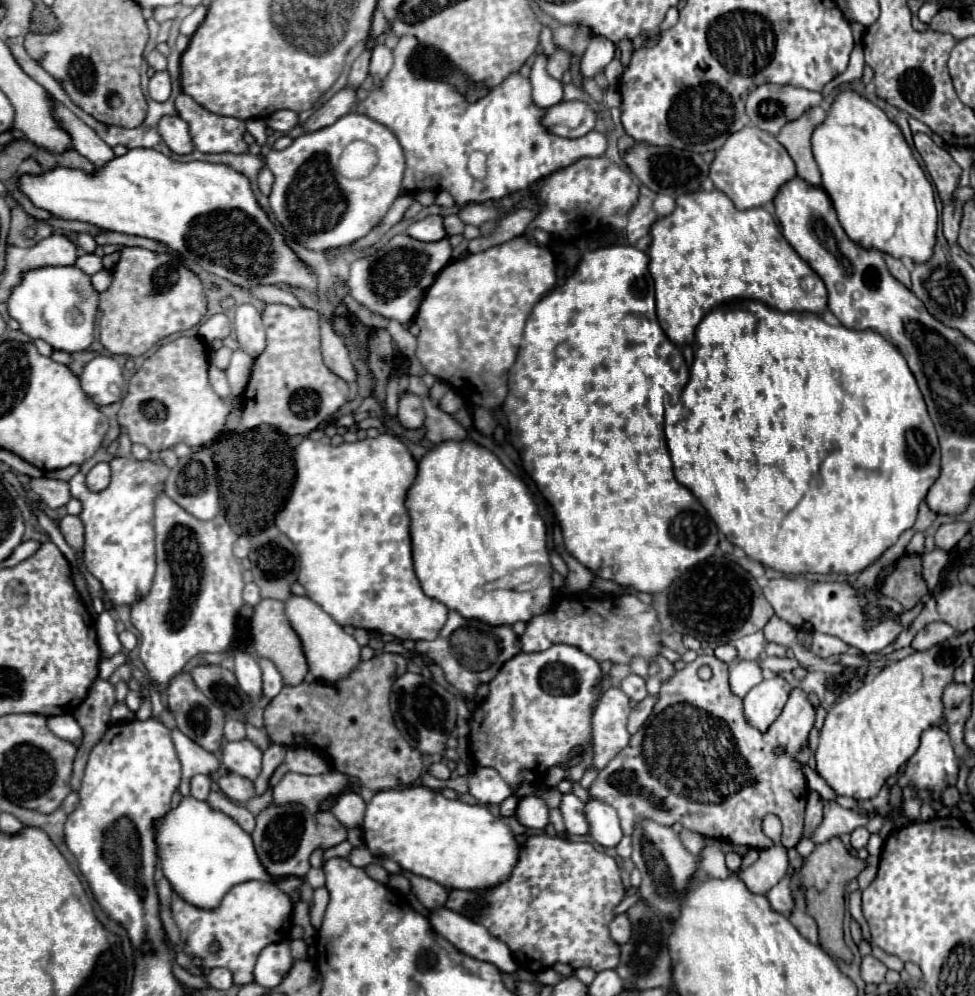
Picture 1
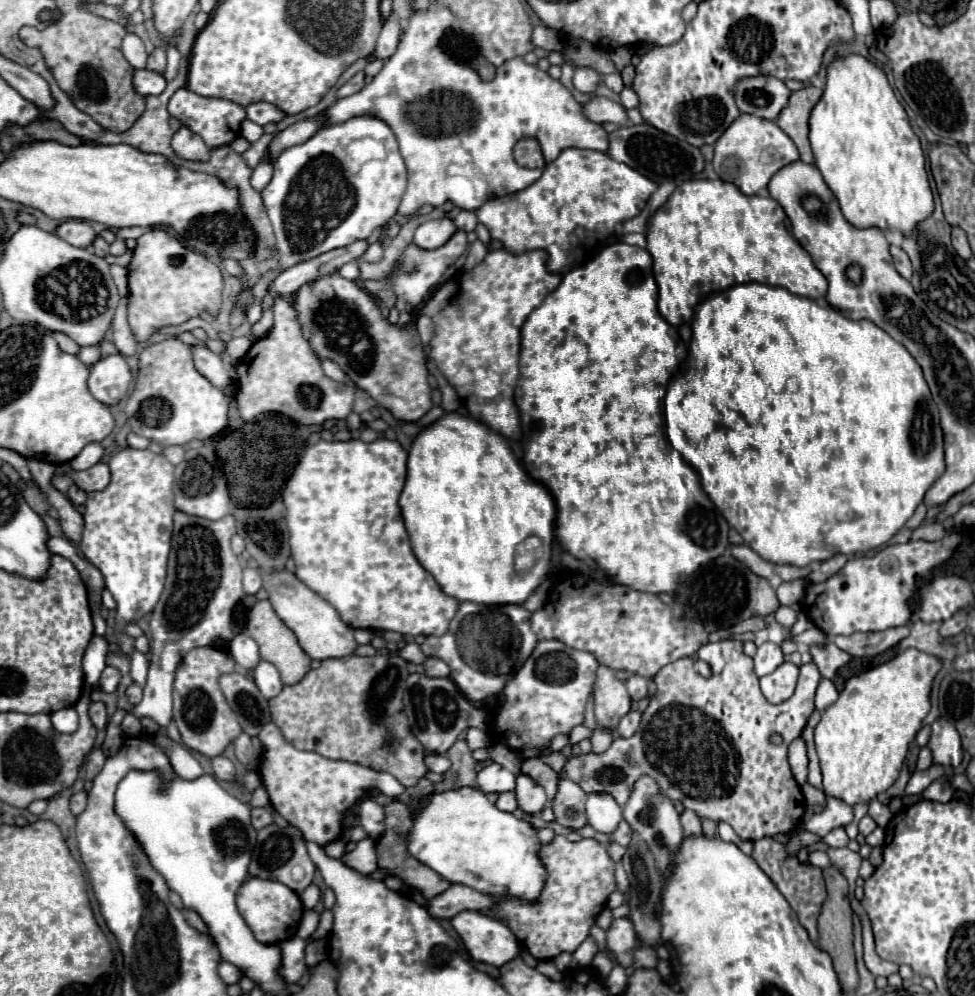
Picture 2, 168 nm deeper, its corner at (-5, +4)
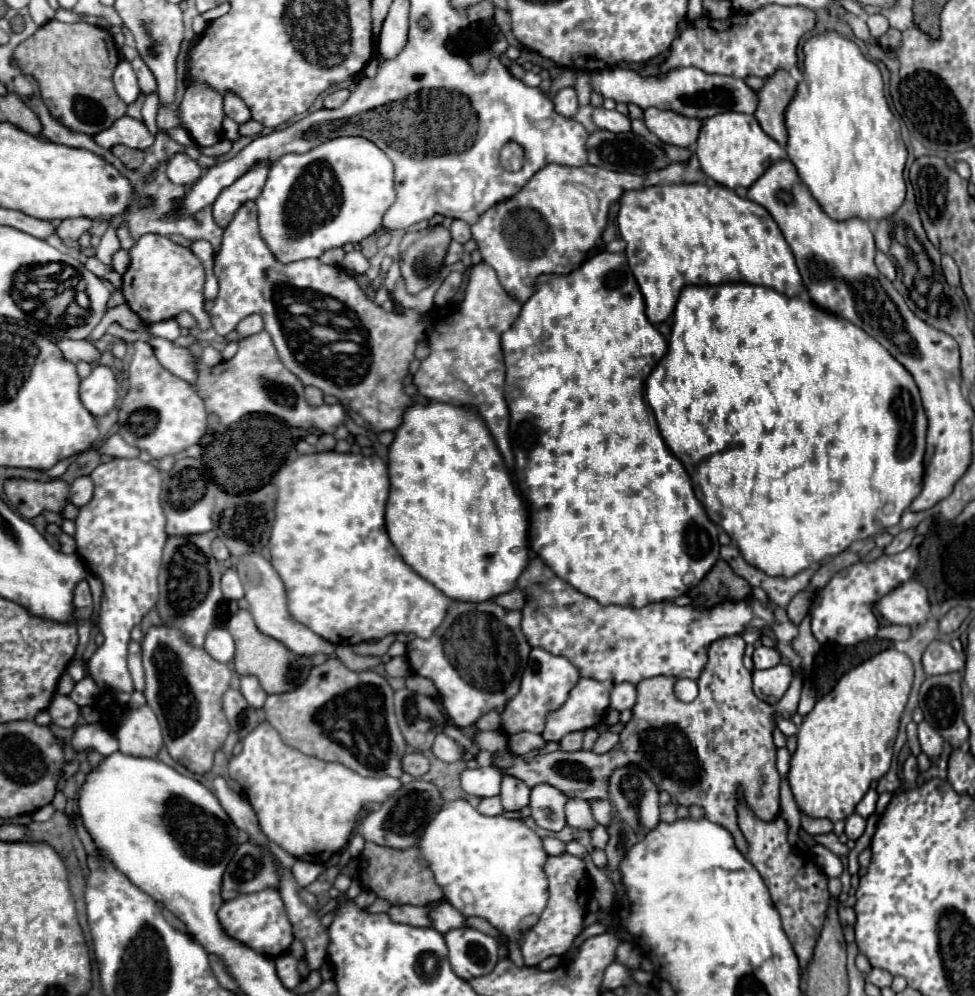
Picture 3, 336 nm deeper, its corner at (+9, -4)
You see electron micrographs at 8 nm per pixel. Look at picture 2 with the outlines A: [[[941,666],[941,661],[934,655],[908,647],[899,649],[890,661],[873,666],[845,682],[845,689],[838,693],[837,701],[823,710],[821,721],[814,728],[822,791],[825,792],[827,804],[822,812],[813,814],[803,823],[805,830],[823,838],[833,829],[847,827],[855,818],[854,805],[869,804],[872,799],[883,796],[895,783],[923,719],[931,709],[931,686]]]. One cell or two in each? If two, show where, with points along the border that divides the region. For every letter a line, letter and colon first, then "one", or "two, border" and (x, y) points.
A: two, border (826, 797), (839, 798), (852, 808)

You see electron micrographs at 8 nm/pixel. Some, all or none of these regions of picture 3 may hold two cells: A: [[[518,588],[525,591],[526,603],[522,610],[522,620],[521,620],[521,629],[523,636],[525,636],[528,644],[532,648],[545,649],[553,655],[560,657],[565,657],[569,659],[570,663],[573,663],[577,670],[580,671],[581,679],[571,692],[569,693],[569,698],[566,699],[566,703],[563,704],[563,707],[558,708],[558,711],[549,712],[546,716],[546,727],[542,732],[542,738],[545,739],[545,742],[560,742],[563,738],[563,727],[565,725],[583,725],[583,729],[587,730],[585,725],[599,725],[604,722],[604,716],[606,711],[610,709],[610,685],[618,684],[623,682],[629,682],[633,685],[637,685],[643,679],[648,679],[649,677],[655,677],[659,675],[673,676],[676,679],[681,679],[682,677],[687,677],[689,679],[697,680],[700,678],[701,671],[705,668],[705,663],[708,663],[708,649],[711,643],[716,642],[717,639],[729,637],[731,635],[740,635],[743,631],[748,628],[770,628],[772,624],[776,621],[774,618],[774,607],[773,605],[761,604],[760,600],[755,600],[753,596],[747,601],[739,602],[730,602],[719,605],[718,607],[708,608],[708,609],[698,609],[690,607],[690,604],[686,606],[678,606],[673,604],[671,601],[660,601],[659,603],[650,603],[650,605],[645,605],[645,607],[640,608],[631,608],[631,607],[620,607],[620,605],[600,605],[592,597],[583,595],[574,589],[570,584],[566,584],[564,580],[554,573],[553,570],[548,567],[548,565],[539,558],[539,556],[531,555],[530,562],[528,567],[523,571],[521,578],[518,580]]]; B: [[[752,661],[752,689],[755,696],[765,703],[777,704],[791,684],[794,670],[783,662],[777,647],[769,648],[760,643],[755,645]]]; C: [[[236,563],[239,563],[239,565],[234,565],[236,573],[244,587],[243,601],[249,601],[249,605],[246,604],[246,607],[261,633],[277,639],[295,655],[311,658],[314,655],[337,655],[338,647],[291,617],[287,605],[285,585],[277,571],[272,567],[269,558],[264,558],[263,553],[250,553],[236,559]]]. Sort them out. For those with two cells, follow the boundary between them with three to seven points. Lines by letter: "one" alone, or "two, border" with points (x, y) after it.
A: two, border (581, 678), (583, 676), (596, 678), (609, 685)
B: two, border (782, 662), (780, 661), (775, 666), (769, 668), (754, 670)
C: one

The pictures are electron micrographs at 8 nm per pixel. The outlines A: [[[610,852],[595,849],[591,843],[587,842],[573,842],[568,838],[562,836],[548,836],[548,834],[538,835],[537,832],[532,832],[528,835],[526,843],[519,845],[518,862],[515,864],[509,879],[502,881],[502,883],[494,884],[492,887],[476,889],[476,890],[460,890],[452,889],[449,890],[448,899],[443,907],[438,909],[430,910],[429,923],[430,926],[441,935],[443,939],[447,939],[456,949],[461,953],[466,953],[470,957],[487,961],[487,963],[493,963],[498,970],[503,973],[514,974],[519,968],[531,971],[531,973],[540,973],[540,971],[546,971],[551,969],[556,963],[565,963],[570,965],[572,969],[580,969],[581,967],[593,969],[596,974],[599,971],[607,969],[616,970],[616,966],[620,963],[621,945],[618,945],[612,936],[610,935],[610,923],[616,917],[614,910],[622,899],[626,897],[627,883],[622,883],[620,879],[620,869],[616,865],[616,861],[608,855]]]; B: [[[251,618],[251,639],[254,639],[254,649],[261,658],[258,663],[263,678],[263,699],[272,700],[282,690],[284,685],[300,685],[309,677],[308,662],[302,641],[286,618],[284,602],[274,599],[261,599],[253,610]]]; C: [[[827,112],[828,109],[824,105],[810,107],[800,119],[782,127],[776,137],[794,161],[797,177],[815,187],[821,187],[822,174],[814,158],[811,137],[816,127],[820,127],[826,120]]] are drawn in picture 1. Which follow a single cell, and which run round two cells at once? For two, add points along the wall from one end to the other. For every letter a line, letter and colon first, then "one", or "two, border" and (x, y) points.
A: two, border (445, 905), (447, 908), (478, 922), (493, 936), (499, 938), (509, 949), (518, 968)
B: two, border (266, 659), (269, 658), (273, 662), (285, 684)
C: one

